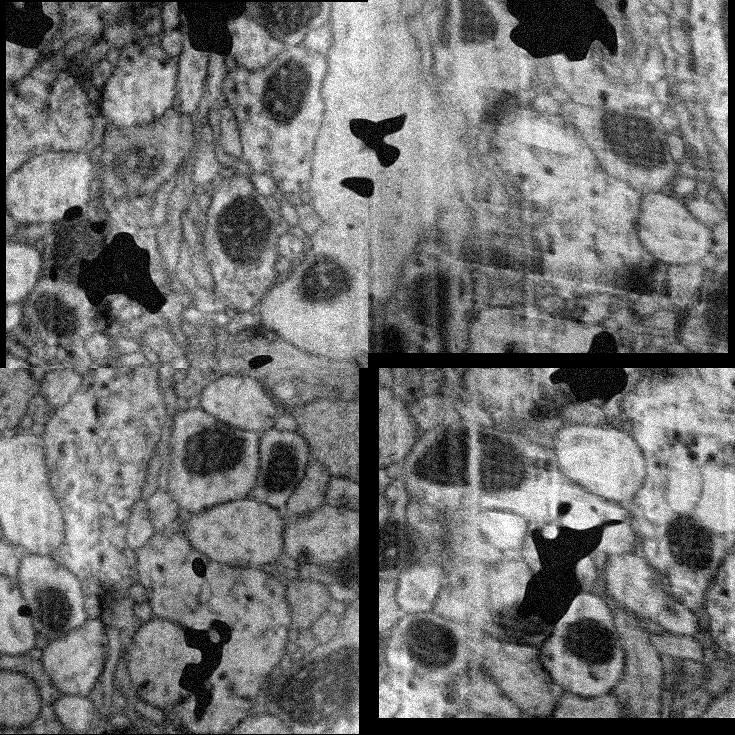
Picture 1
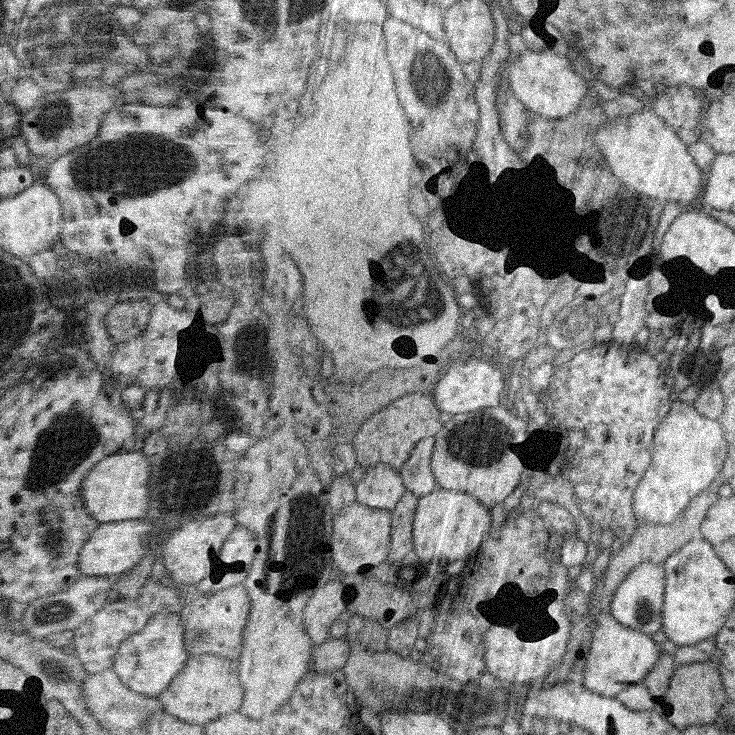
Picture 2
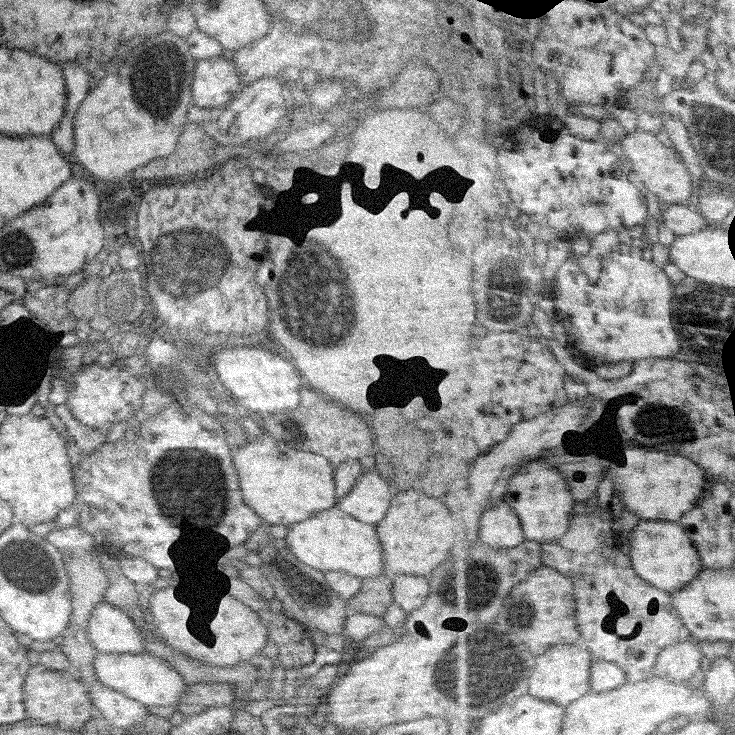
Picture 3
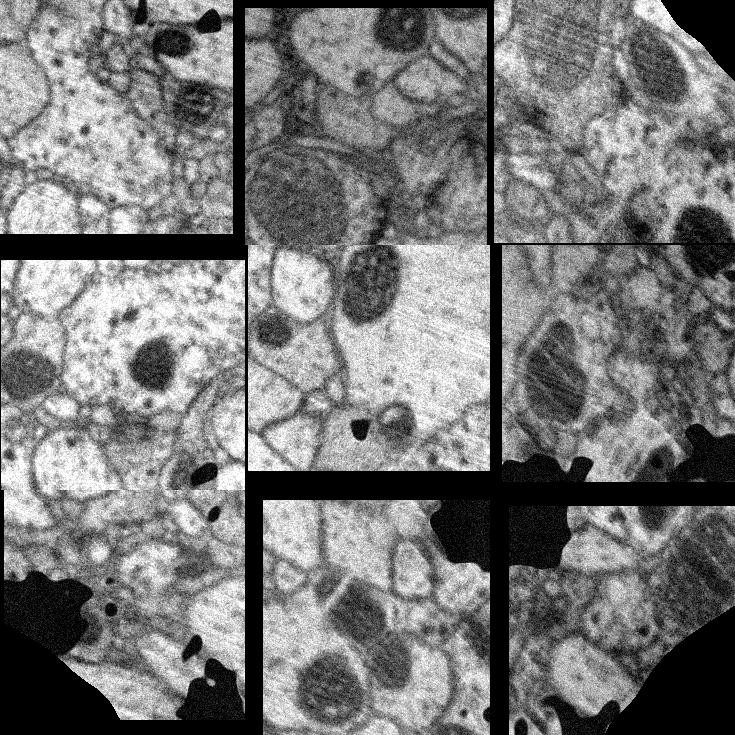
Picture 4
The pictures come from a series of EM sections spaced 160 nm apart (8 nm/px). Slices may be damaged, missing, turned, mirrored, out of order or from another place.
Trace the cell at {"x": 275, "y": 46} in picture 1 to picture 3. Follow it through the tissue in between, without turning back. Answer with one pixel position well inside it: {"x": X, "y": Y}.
{"x": 224, "y": 8}

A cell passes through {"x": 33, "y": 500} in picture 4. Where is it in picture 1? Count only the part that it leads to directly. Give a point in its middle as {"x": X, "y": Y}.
{"x": 74, "y": 663}

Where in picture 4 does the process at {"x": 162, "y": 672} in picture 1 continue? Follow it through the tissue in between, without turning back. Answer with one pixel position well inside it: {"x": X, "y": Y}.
{"x": 82, "y": 489}

